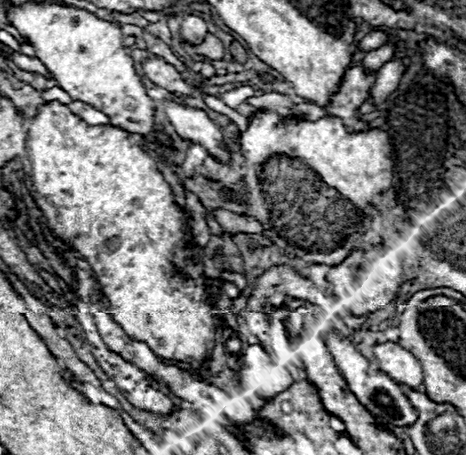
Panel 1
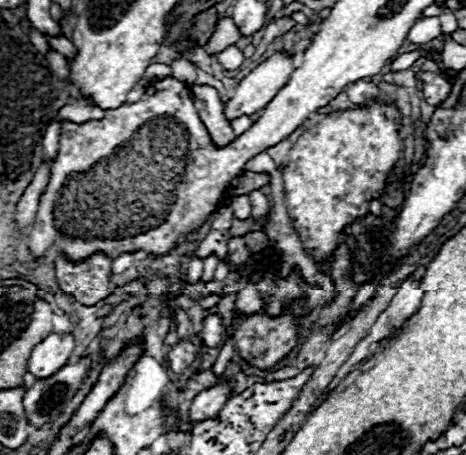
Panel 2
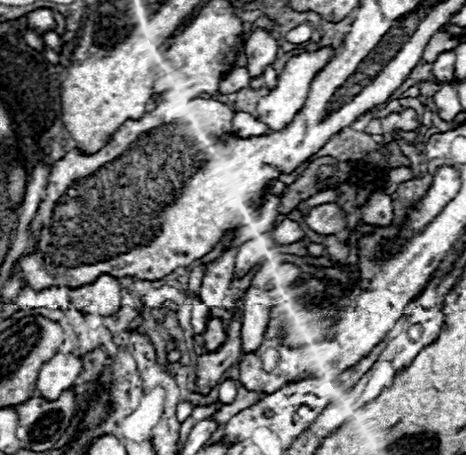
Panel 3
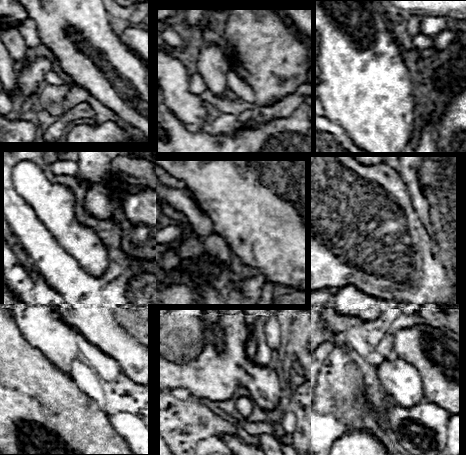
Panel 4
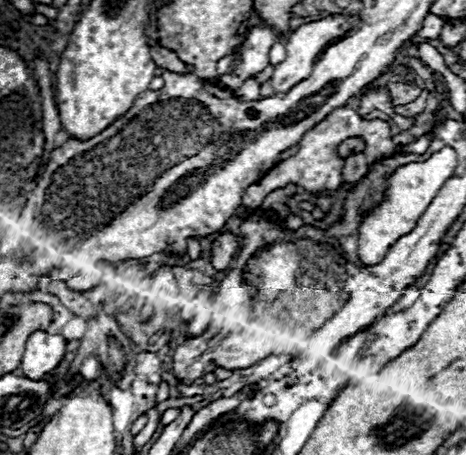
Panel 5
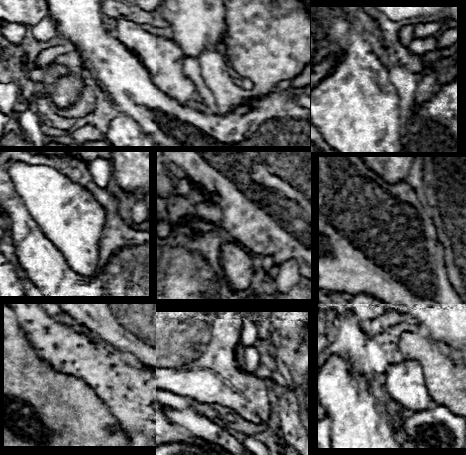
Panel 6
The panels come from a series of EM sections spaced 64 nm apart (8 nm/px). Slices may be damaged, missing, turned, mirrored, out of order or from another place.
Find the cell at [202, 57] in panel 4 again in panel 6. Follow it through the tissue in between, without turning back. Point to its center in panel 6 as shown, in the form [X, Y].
[214, 70]

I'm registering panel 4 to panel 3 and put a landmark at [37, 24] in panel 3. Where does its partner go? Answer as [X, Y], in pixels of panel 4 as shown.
[431, 29]

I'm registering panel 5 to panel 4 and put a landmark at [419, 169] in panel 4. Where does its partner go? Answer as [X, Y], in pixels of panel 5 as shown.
[39, 138]

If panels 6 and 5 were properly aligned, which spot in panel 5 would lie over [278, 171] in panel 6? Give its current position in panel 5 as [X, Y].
[185, 150]

